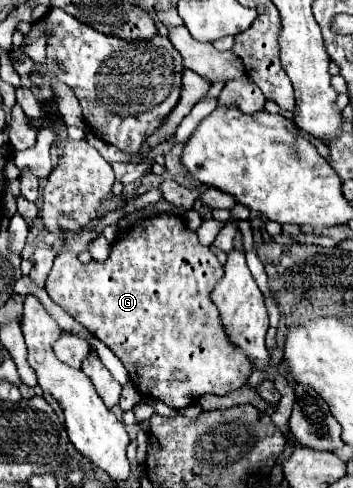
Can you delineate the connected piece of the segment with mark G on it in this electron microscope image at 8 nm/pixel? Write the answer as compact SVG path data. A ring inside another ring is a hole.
M154 212L152 216L134 222L126 232L120 230L120 234L118 234L116 240L112 242L112 250L110 250L110 254L108 254L108 258L106 258L104 262L90 260L88 264L82 264L74 252L60 252L60 254L56 256L56 260L54 260L54 266L52 266L52 270L50 270L50 274L48 274L48 278L46 278L46 286L44 286L44 288L46 288L48 296L50 296L64 312L68 312L76 322L80 322L84 328L88 328L98 340L102 340L102 342L120 358L120 362L124 364L124 368L126 368L128 374L130 374L130 382L138 388L138 392L140 392L144 398L162 400L162 402L166 402L170 408L178 408L178 410L180 410L180 408L184 408L184 406L190 406L190 404L198 402L196 398L200 398L200 396L206 394L206 392L218 394L218 396L224 396L224 394L228 394L228 392L234 392L234 390L242 388L242 386L246 384L248 376L252 374L252 362L250 362L248 358L244 358L244 354L242 354L240 350L236 350L236 348L228 342L228 336L224 334L224 330L222 330L222 326L220 326L218 310L216 310L216 306L212 306L212 300L210 300L210 294L212 294L216 282L220 282L222 276L224 276L224 268L222 268L222 264L218 262L218 258L210 252L210 248L206 248L206 246L202 246L202 244L198 242L196 232L188 230L186 222L184 222L178 214L172 214L172 212ZM176 368L182 370L182 372L188 376L188 380L184 380L184 382L174 380L172 372L174 372Z

